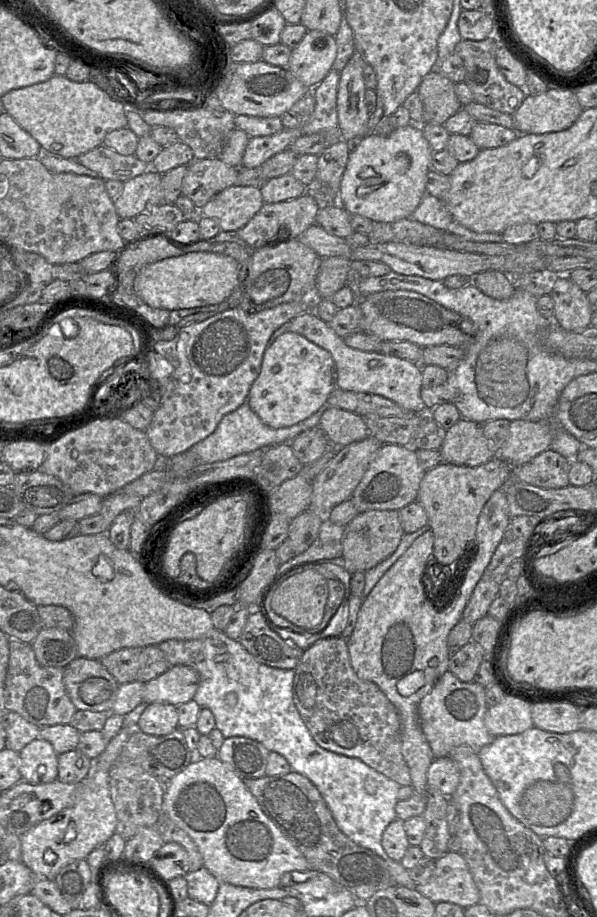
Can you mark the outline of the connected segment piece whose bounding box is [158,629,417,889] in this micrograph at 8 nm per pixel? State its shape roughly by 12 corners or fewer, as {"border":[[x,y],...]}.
{"border":[[212,629],[158,645],[200,676],[193,697],[224,736],[281,754],[338,828],[415,889],[382,846],[401,788],[320,747],[294,669]]}

